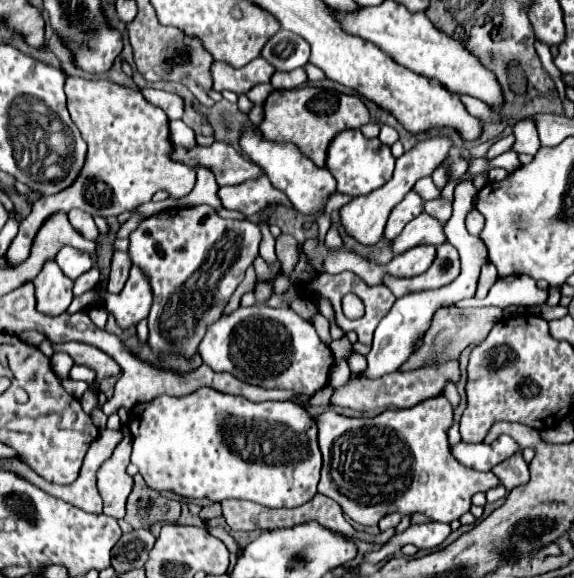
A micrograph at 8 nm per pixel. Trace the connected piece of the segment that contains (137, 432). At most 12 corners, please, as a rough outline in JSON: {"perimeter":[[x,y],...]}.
{"perimeter":[[202,387],[130,409],[154,491],[300,507],[316,423]]}

